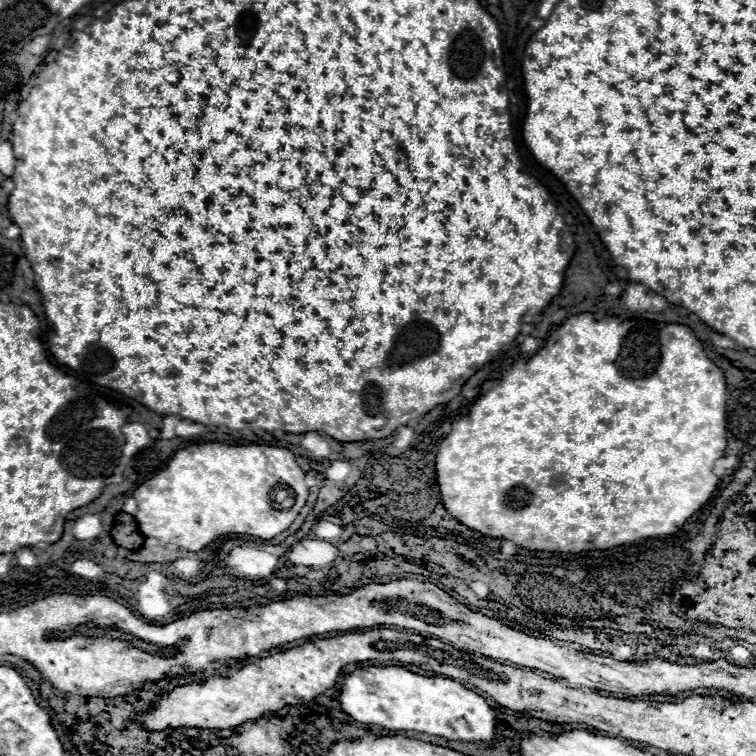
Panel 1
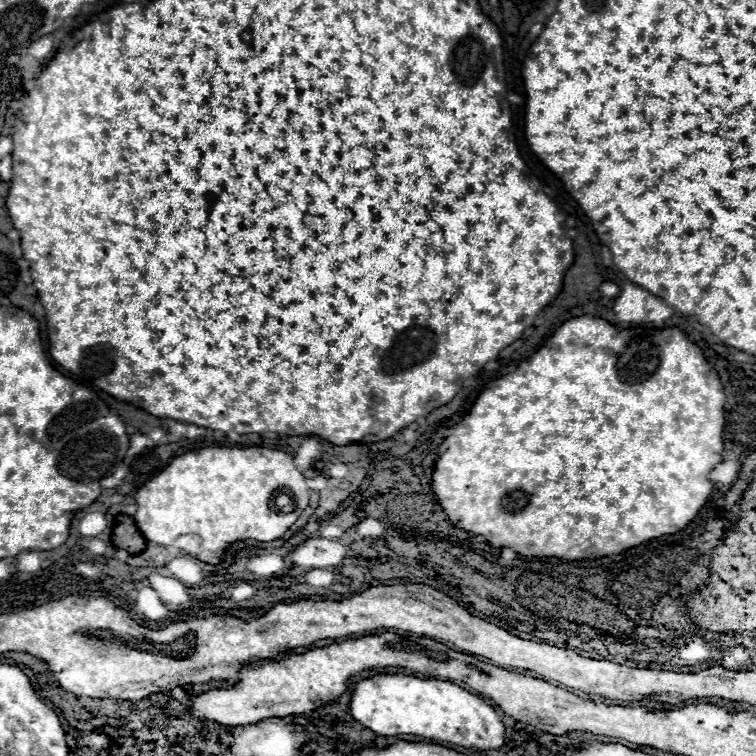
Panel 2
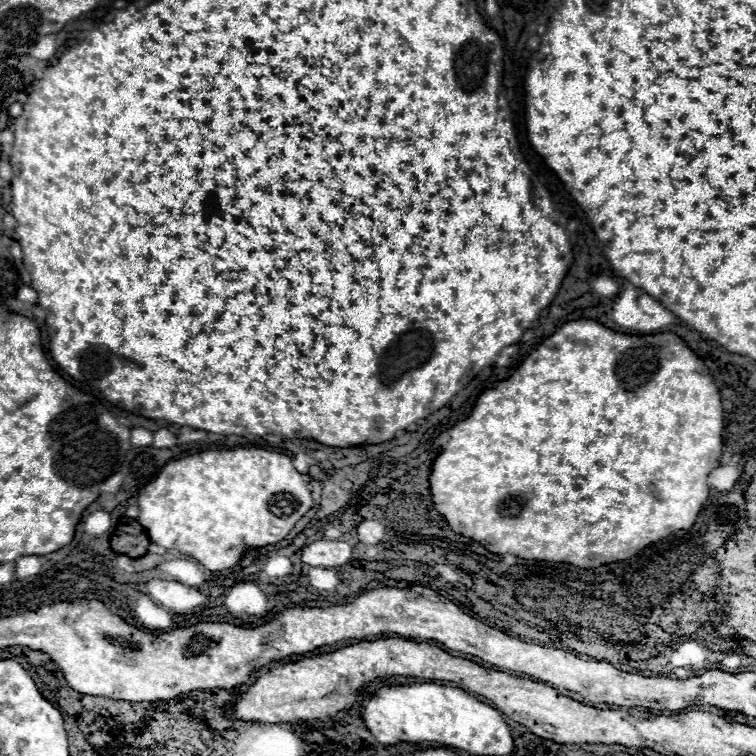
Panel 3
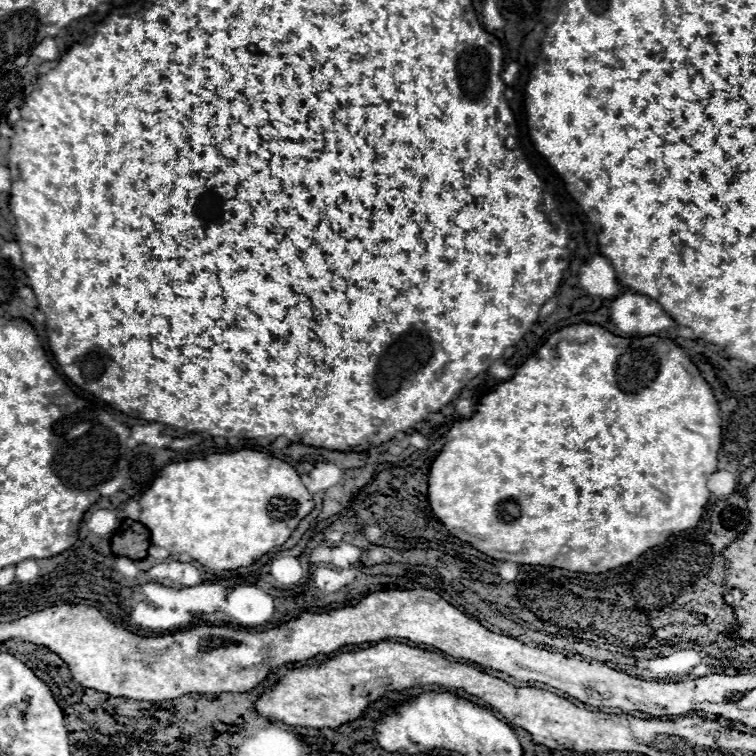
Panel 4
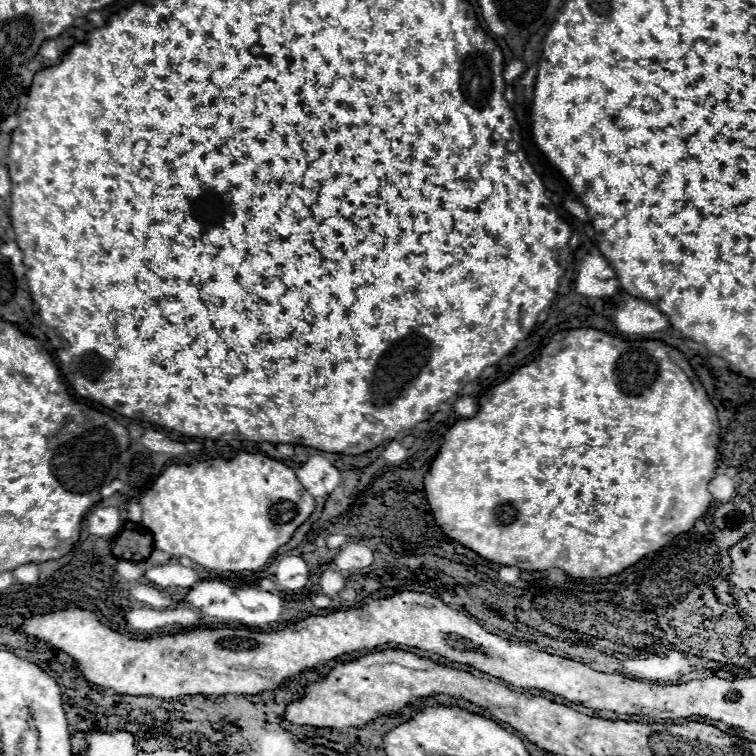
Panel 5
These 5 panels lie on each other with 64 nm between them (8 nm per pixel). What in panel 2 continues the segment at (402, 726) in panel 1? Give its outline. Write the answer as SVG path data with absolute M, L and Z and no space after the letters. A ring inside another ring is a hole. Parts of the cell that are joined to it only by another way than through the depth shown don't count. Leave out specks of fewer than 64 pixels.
M378 674L354 686L352 716L378 736L422 736L446 740L472 750L502 750L506 728L498 712L468 690L442 680L420 680L406 674Z

